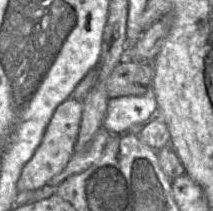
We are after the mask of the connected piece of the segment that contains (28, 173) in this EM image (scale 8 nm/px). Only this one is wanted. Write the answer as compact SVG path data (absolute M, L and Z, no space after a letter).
M69 98L60 104L44 132L42 141L31 159L25 164L17 182L18 192L34 191L47 185L69 162L73 152L83 115L81 101Z

